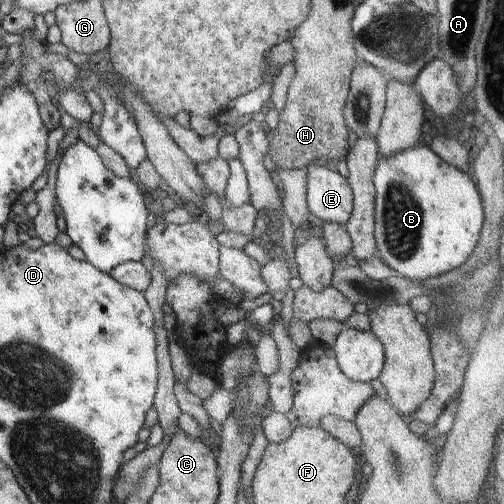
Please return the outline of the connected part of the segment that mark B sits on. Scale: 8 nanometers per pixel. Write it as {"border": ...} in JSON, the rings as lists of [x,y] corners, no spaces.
{"border":[[[417,145],[379,158],[374,171],[374,186],[374,238],[378,256],[398,274],[408,280],[422,282],[444,276],[460,268],[470,258],[484,226],[484,210],[474,178],[468,173],[446,164],[431,148]]]}

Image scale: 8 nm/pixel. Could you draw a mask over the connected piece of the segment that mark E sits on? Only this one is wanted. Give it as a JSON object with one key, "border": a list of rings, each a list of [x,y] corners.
{"border":[[[307,166],[307,206],[309,212],[326,223],[343,227],[353,211],[353,192],[347,178],[333,166]]]}

